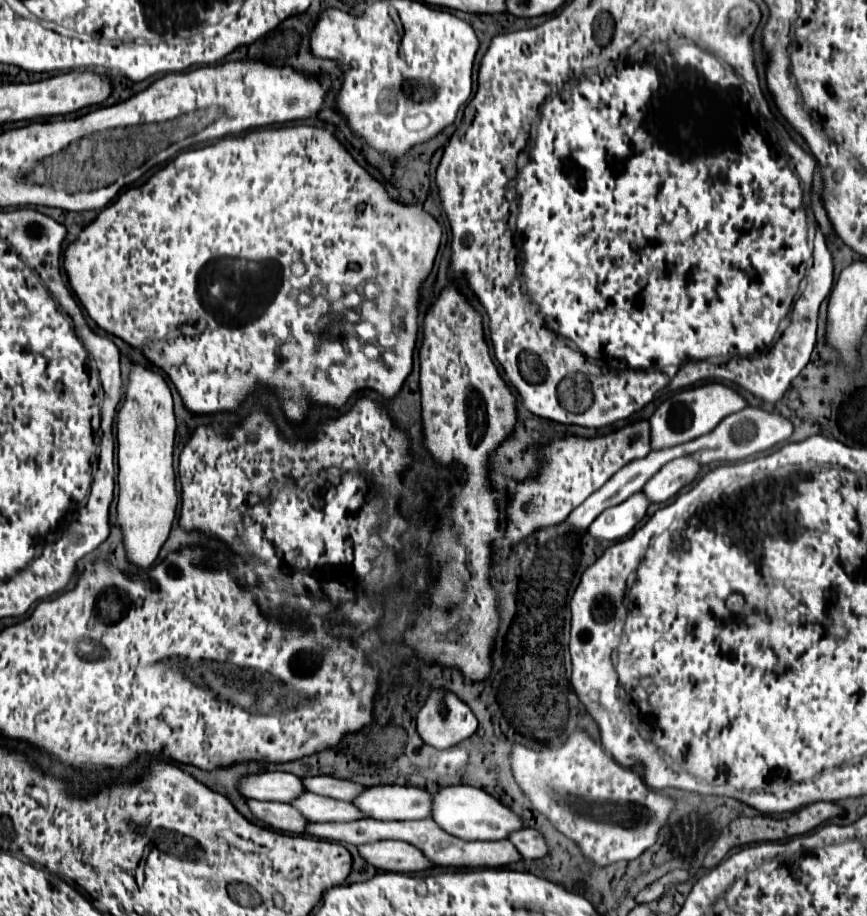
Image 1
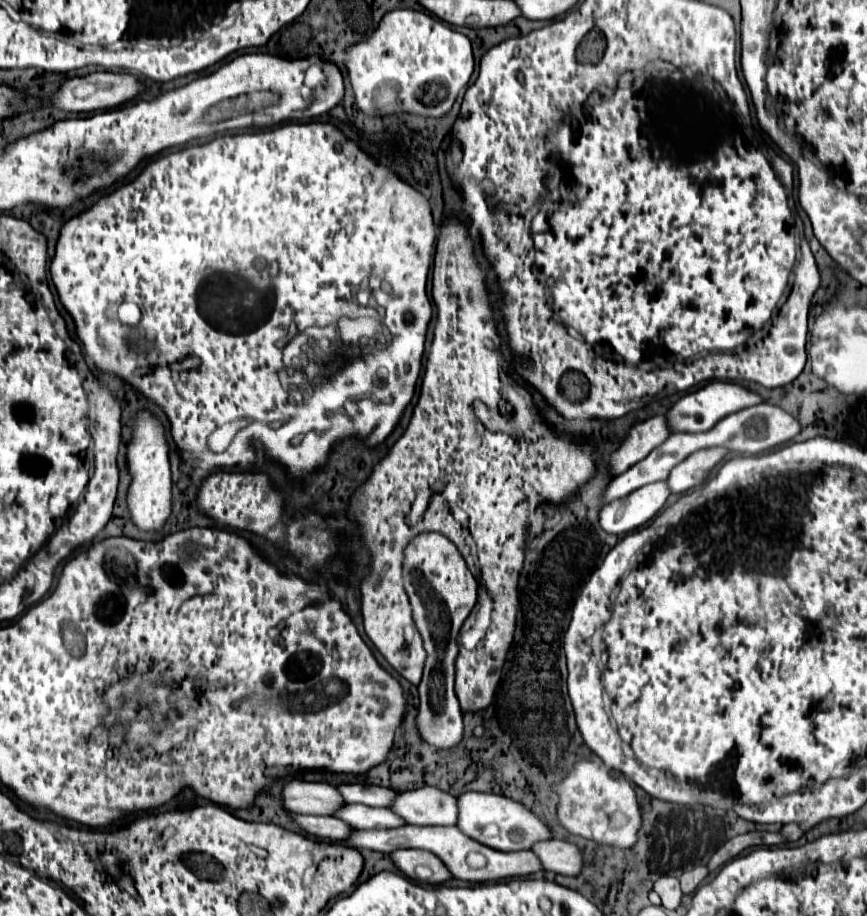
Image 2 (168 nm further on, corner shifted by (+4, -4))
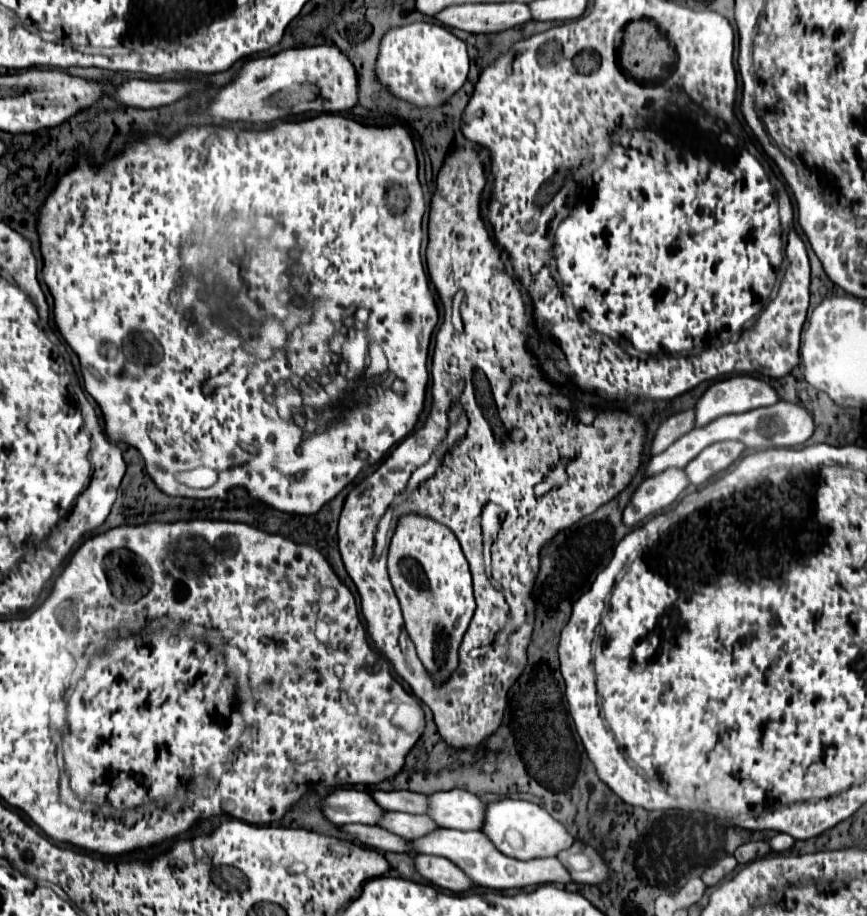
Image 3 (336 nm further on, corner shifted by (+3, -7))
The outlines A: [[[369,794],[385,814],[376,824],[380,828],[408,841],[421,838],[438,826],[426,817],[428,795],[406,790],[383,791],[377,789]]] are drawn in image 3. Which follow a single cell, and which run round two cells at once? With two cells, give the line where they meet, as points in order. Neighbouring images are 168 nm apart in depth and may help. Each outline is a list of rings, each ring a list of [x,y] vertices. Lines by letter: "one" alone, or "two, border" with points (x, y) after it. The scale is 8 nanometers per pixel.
A: two, border (385, 811), (398, 810), (425, 815)

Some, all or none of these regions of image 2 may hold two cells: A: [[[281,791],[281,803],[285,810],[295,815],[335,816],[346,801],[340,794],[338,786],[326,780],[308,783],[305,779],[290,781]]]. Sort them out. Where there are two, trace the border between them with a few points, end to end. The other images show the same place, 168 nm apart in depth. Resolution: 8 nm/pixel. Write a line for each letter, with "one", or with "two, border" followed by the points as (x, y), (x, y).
A: one

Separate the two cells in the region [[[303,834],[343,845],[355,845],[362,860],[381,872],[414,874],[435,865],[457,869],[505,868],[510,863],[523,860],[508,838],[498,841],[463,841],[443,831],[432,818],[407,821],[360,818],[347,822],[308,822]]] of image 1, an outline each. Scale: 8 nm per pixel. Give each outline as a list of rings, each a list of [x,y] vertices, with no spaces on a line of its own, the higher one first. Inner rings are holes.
[[[360,818],[347,822],[308,822],[308,825],[305,825],[303,834],[312,838],[355,846],[381,840],[404,841],[419,849],[433,863],[433,866],[440,865],[446,868],[505,868],[510,863],[523,860],[520,852],[508,841],[508,838],[498,841],[463,841],[463,839],[453,837],[443,831],[432,818],[407,821],[377,821],[375,819]]]
[[[404,841],[364,843],[357,846],[357,851],[362,860],[381,872],[414,874],[433,867],[433,863],[419,849]]]

